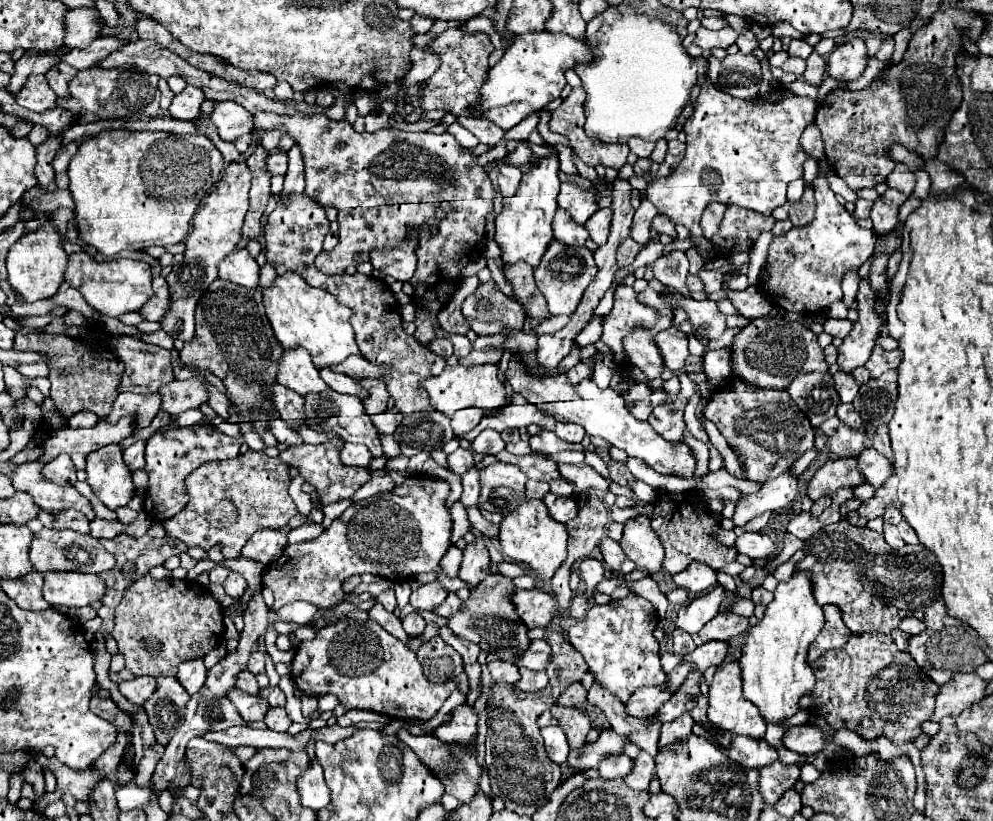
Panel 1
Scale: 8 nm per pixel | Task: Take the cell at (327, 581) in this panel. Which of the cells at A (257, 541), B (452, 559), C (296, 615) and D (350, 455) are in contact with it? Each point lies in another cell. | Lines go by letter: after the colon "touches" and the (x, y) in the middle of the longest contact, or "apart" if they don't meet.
A: touches (279, 556)
B: touches (442, 557)
C: touches (301, 600)
D: apart

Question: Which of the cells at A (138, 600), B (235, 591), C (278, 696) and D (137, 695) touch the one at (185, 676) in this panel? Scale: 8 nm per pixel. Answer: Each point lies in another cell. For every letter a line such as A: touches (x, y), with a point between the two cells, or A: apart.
A: touches (186, 660)
B: apart
C: apart
D: apart

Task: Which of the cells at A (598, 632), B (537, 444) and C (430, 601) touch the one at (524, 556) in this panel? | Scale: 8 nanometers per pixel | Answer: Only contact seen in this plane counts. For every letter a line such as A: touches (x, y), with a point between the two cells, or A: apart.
A: apart
B: apart
C: apart

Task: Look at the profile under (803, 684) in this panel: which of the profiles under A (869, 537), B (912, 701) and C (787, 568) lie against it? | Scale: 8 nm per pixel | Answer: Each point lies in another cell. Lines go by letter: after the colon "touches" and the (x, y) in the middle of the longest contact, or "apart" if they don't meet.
A: touches (813, 585)
B: touches (815, 678)
C: touches (788, 578)

